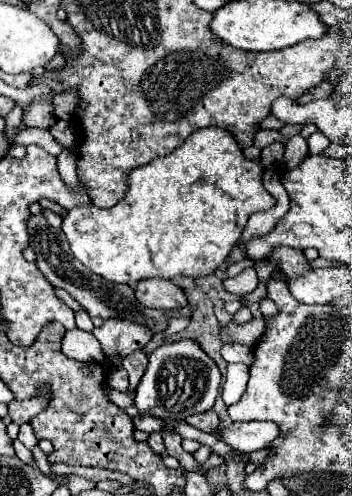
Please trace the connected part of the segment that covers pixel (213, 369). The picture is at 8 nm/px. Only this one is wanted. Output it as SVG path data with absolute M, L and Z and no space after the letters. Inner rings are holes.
M180 339L160 345L150 357L146 373L136 389L134 403L140 413L148 413L166 421L186 419L190 415L212 409L220 387L220 369L204 353L194 339Z

